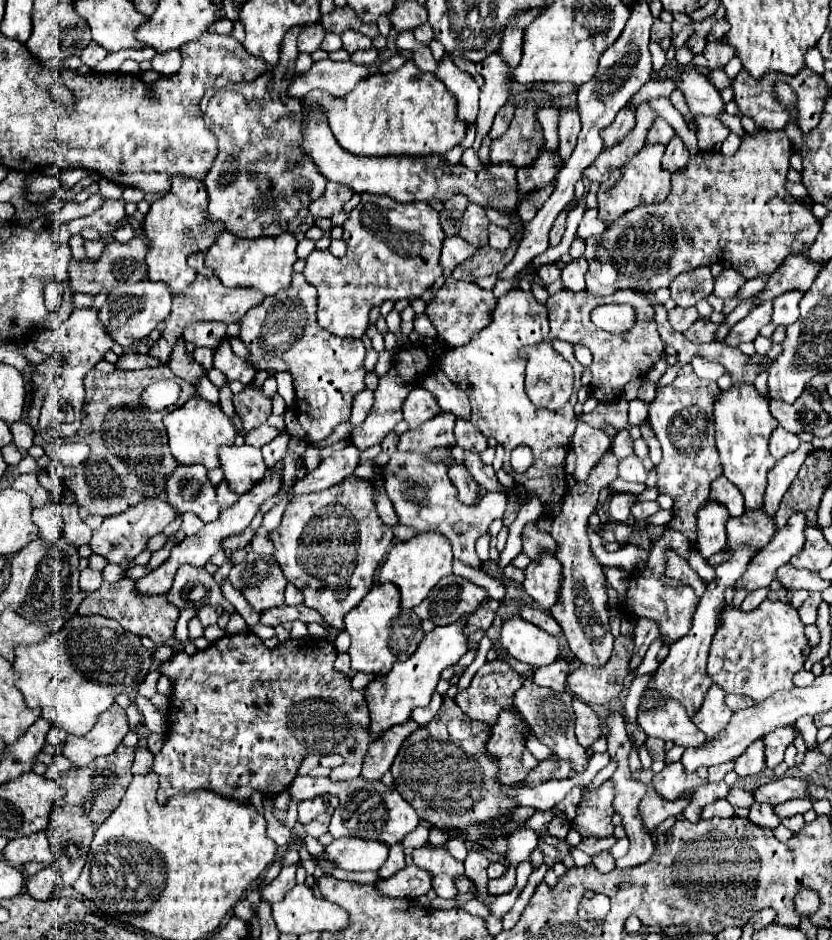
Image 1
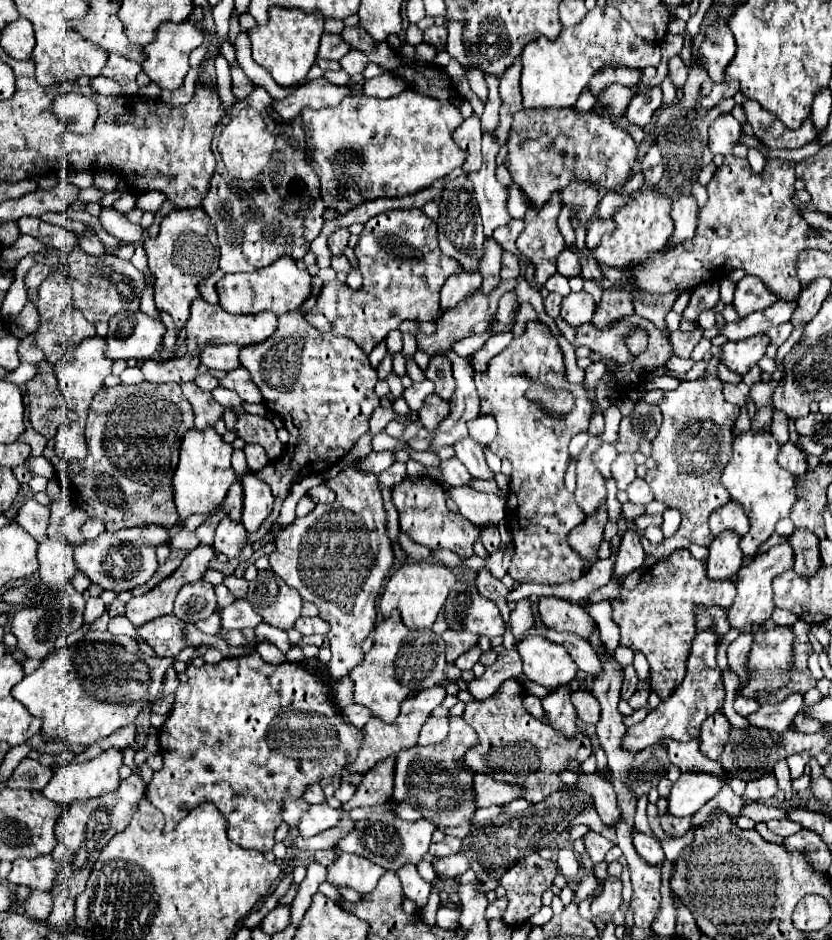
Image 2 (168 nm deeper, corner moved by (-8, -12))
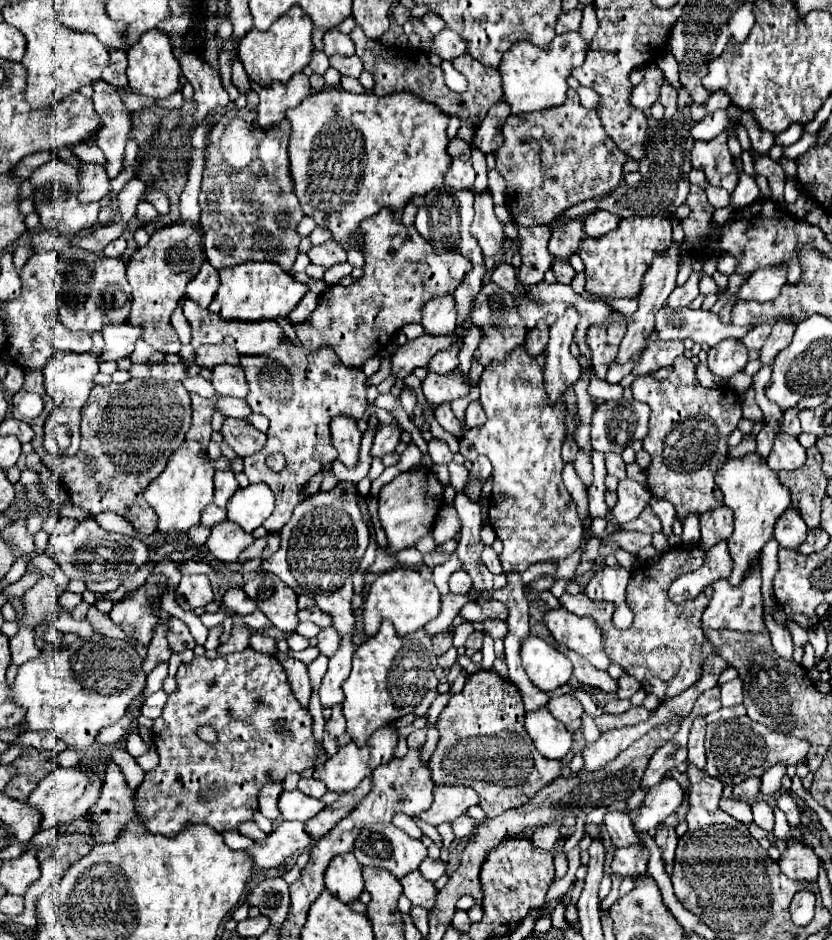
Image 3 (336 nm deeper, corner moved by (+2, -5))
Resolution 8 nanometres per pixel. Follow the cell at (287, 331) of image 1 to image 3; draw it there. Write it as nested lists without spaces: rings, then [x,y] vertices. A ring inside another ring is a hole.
[[[284,340],[280,348],[266,356],[242,356],[240,366],[250,386],[246,404],[252,412],[264,414],[270,420],[268,442],[258,454],[244,458],[244,474],[252,484],[264,482],[272,488],[276,508],[264,522],[264,528],[268,532],[278,532],[290,520],[294,506],[304,500],[304,484],[338,458],[338,452],[332,446],[330,420],[338,414],[360,420],[368,408],[366,376],[362,370],[344,366],[330,346],[316,352],[304,352],[304,348],[298,348],[292,340]],[[274,452],[280,452],[286,458],[286,468],[282,472],[272,472],[266,466],[266,458]]]

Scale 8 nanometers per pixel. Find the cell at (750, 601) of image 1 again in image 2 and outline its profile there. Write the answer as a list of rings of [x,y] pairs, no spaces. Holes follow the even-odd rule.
[[[742,633],[738,639],[734,639],[728,647],[728,665],[738,673],[740,677],[740,685],[738,685],[738,695],[740,689],[744,688],[746,681],[748,680],[747,669],[744,669],[744,661],[747,661],[748,651],[752,647],[752,639],[754,635],[748,635],[748,633]]]

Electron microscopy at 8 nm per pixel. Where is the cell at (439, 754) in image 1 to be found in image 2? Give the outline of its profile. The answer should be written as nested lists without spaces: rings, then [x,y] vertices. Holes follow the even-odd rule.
[[[452,717],[446,741],[430,747],[414,745],[410,747],[410,751],[400,751],[396,759],[392,799],[404,801],[414,809],[418,809],[422,817],[434,823],[444,835],[464,839],[470,831],[476,807],[474,807],[474,771],[470,773],[462,765],[462,761],[464,755],[470,751],[470,747],[474,747],[476,743],[478,733],[470,729],[470,725],[462,717]]]

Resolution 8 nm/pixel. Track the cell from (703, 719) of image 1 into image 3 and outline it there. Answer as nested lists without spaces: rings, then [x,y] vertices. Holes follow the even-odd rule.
[[[702,716],[694,720],[694,726],[690,730],[690,740],[688,740],[688,762],[694,764],[696,768],[704,770],[706,766],[706,754],[704,754],[704,734],[706,734],[706,722]]]

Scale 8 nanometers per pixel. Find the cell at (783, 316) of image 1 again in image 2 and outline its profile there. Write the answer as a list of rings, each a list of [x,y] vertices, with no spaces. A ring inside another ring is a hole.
[[[784,323],[778,327],[770,327],[770,331],[766,331],[766,335],[770,337],[770,343],[774,345],[782,345],[792,333],[792,323]]]

